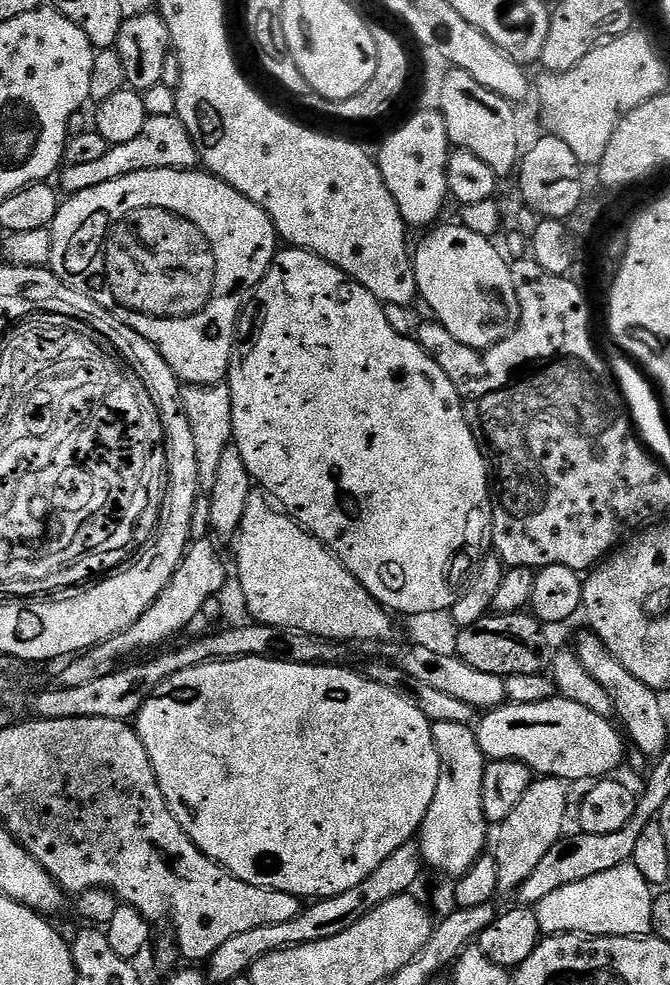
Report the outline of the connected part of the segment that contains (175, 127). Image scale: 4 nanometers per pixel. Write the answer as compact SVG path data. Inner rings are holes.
M149 116L146 126L142 126L141 132L131 142L122 142L109 146L106 154L95 162L82 162L81 164L68 164L59 173L59 187L65 188L65 193L81 192L82 190L94 190L94 186L102 186L102 182L114 182L126 174L134 174L138 170L154 170L155 168L186 168L195 169L200 164L200 152L195 142L190 138L190 130L180 121L179 116Z

